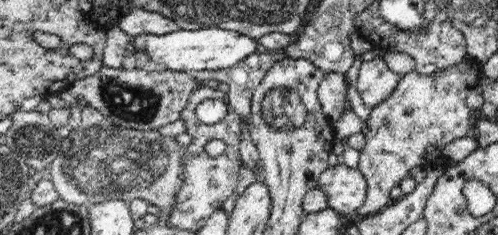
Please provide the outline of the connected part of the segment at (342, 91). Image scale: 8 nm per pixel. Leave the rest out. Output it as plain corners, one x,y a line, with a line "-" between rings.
328,73
318,89
318,98
327,119
339,120
348,109
348,81
346,73

